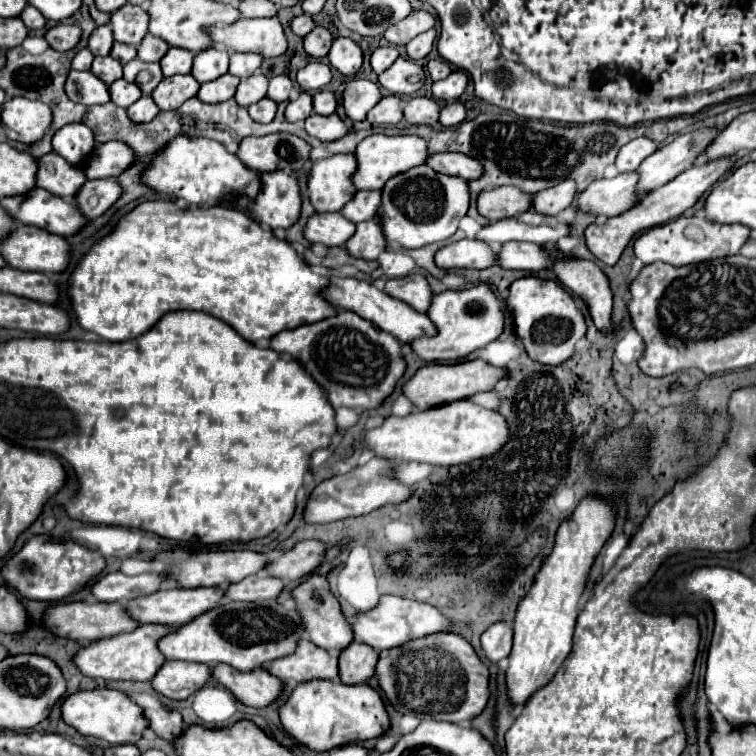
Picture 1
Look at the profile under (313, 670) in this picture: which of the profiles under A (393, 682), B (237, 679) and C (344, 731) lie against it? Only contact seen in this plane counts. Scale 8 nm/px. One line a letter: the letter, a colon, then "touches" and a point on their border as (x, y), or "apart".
A: apart
B: touches (273, 674)
C: touches (316, 678)

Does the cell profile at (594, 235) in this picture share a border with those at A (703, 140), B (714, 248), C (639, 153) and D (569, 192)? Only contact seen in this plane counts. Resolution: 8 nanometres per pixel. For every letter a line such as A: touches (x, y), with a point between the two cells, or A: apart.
A: touches (668, 181)
B: touches (662, 223)
C: apart
D: apart

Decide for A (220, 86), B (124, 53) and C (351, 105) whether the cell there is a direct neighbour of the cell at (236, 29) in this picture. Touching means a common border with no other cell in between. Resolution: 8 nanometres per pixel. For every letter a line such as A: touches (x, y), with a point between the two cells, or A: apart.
A: apart
B: apart
C: apart

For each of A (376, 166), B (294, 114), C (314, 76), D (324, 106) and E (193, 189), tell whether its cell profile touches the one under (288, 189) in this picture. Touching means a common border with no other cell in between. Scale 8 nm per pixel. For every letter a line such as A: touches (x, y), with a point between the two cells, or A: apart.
A: apart
B: apart
C: apart
D: apart
E: touches (258, 189)

